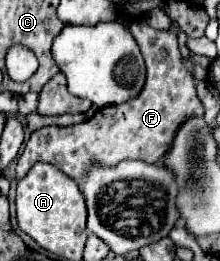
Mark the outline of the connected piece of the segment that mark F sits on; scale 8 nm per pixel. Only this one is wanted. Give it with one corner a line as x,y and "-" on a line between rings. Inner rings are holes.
134,20
130,32
136,38
146,62
146,82
140,94
128,102
100,108
92,118
76,126
46,126
32,132
18,158
16,178
24,178
36,162
54,164
74,180
86,180
94,164
102,168
114,168
122,160
156,164
170,148
178,124
182,124
182,120
190,114
204,114
202,102
196,96
194,78
182,64
176,38
178,30
180,26
176,20
172,20
168,30
154,30
144,20

